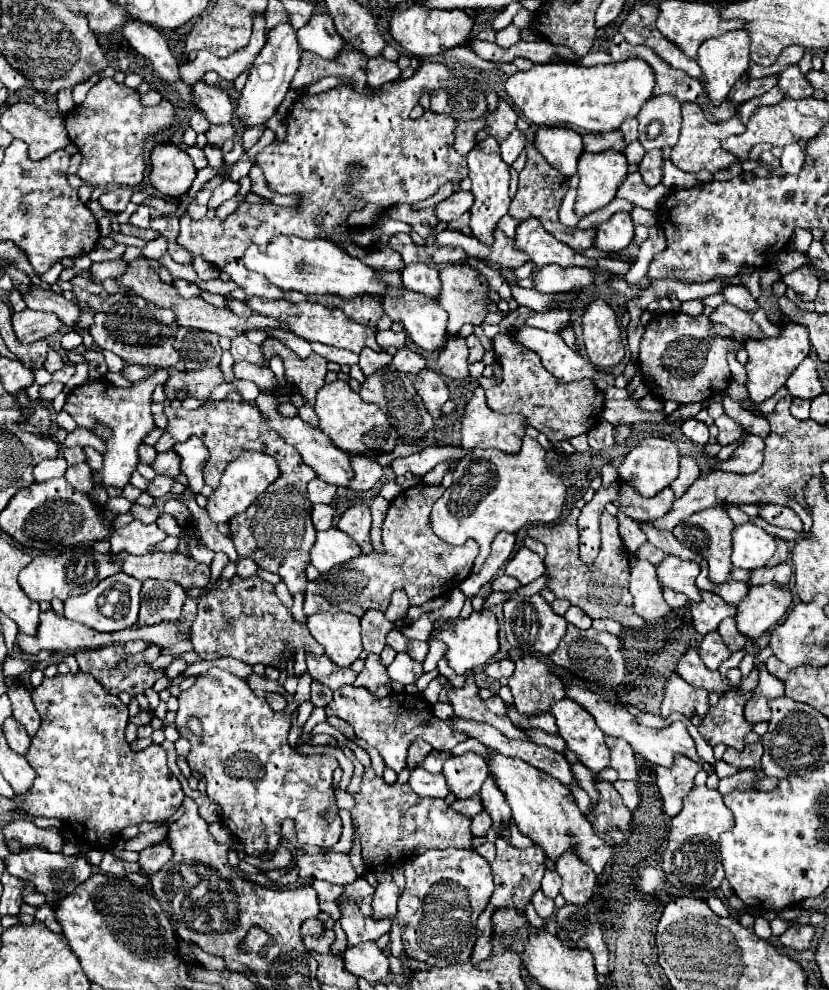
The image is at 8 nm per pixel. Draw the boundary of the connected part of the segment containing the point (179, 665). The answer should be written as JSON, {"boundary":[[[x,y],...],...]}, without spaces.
{"boundary":[[[176,659],[176,661],[172,661],[166,669],[164,669],[164,673],[166,673],[166,677],[170,679],[170,681],[174,681],[178,675],[182,675],[186,671],[186,663],[184,663],[184,659]]]}

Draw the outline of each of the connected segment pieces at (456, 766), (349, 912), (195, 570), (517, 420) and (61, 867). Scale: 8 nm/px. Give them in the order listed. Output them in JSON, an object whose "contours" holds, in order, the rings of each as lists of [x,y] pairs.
{"contours":[[[[464,753],[444,761],[444,775],[450,791],[458,799],[468,799],[480,791],[484,777],[488,777],[488,765],[478,753]]],[[[360,877],[352,885],[346,885],[340,897],[340,925],[348,937],[348,945],[358,945],[364,941],[378,941],[384,933],[388,933],[392,921],[390,919],[375,920],[372,917],[362,915],[358,901],[374,895],[374,889]]],[[[118,553],[110,555],[112,561],[122,563],[122,573],[136,577],[138,581],[158,579],[158,581],[176,581],[184,589],[204,587],[210,581],[210,567],[196,563],[180,553],[146,553],[146,555],[130,555]]],[[[478,387],[476,393],[472,395],[470,403],[466,405],[466,413],[462,417],[462,440],[464,447],[482,447],[482,449],[500,449],[504,453],[518,453],[522,447],[522,439],[526,435],[526,419],[520,413],[510,413],[510,415],[500,415],[492,411],[486,405],[484,389]]],[[[28,847],[28,849],[22,849],[20,853],[10,853],[4,859],[4,867],[10,875],[32,883],[38,893],[44,893],[48,905],[56,905],[60,899],[70,895],[76,885],[84,883],[92,875],[92,867],[88,865],[84,855],[78,855],[78,857],[68,857],[62,853],[56,855],[38,847]]]]}

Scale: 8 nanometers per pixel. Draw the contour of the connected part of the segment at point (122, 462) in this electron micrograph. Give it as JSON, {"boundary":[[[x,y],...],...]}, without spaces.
{"boundary":[[[168,369],[157,370],[152,377],[142,379],[134,383],[130,389],[120,389],[108,383],[106,379],[96,379],[96,381],[86,381],[84,385],[72,389],[68,393],[64,411],[70,413],[70,417],[76,421],[78,427],[84,427],[92,431],[96,423],[110,427],[110,437],[104,441],[106,443],[106,453],[102,455],[104,463],[98,471],[92,471],[92,481],[98,487],[118,487],[124,489],[124,485],[130,481],[130,473],[138,465],[138,447],[142,439],[154,429],[152,427],[152,391],[156,385],[164,385],[169,376]]]}

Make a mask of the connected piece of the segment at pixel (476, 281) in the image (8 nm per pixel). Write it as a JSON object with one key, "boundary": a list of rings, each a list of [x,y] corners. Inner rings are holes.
{"boundary":[[[446,265],[440,271],[440,281],[442,281],[442,293],[440,293],[440,307],[444,307],[444,311],[448,313],[448,333],[452,337],[458,337],[462,325],[472,323],[472,325],[482,325],[484,317],[488,315],[488,305],[490,305],[490,297],[488,297],[488,281],[482,273],[478,273],[476,269],[472,269],[470,265]]]}

